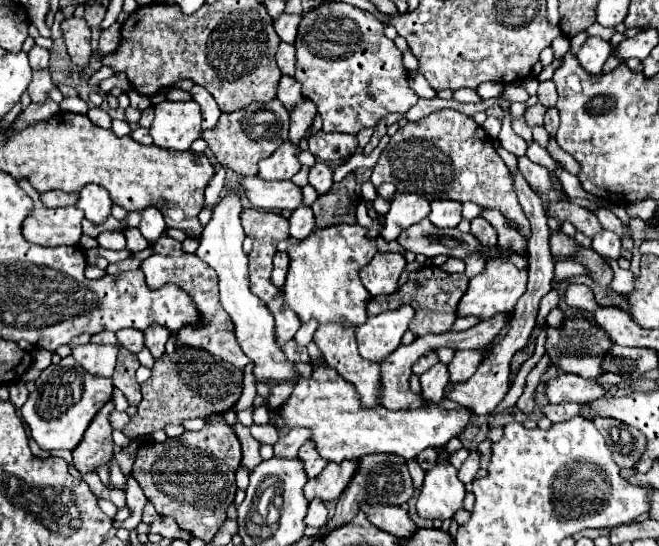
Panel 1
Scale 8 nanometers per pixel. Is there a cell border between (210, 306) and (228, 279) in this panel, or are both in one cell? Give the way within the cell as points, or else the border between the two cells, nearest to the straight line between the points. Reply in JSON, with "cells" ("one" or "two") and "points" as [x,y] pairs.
{"cells":"two","points":[[195,254],[217,273],[222,307],[233,321],[238,343],[241,345],[246,357],[250,359],[250,363]]}

